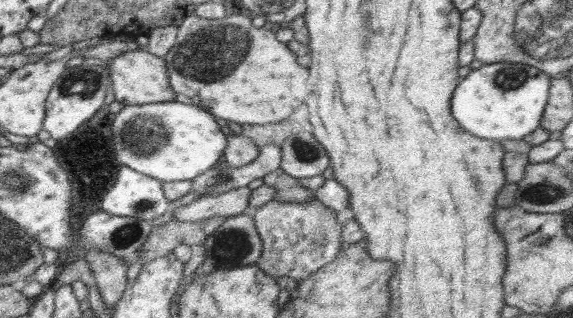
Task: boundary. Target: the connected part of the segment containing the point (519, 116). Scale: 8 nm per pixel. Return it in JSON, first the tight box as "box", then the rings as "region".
{"box":[450,63,550,142],"region":[[[523,63],[483,64],[457,85],[450,100],[451,113],[458,125],[474,137],[497,142],[525,140],[540,128],[550,97],[550,79],[544,71]]]}

